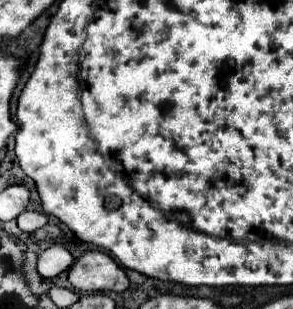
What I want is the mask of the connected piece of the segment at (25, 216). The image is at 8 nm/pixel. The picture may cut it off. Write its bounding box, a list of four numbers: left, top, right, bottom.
[17,211,47,233]

